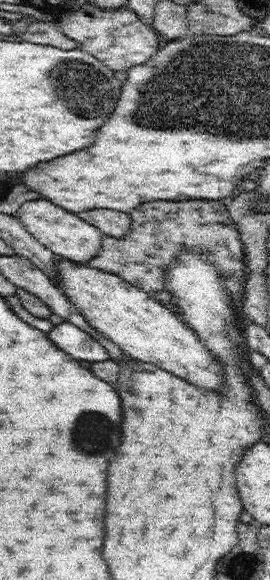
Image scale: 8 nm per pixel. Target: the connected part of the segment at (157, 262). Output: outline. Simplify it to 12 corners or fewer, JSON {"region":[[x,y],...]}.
{"region":[[213,200],[147,203],[89,265],[169,306],[166,266],[206,249],[238,307],[243,243]]}

